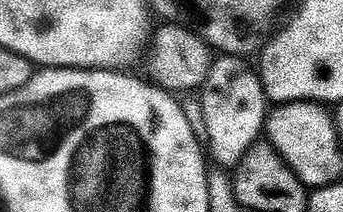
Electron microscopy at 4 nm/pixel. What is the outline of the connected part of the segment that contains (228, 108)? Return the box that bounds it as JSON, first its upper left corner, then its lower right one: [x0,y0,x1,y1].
[200,54,268,169]

